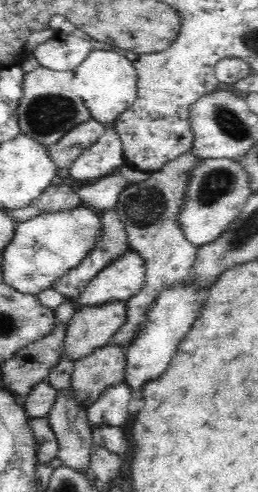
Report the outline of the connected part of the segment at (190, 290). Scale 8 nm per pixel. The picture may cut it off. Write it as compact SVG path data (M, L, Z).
M188 283L172 287L156 299L152 311L150 311L150 323L138 333L138 337L130 343L131 347L125 351L126 367L124 382L130 391L140 391L142 385L146 385L152 379L158 379L170 365L170 359L176 351L176 345L180 339L186 335L190 325L194 323L202 299L206 296L207 291L197 291Z

